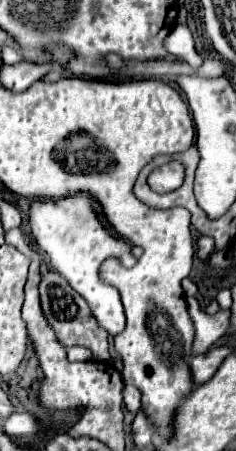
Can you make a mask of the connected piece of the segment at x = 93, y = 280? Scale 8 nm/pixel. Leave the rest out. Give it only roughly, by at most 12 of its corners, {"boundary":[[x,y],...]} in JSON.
{"boundary":[[78,193],[34,201],[30,229],[112,337],[126,327],[110,257],[134,263]]}

